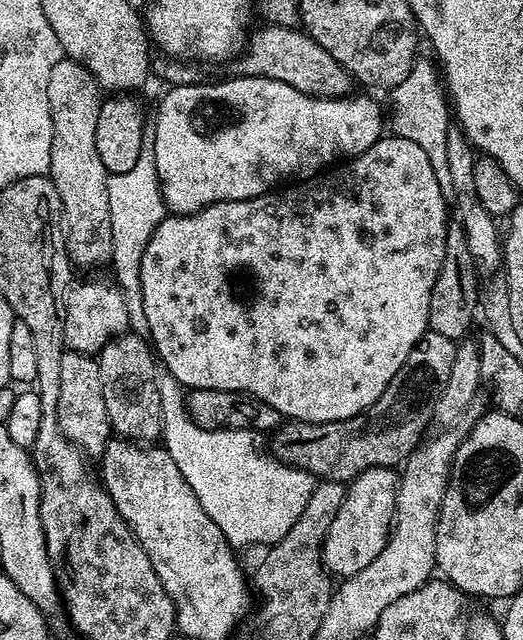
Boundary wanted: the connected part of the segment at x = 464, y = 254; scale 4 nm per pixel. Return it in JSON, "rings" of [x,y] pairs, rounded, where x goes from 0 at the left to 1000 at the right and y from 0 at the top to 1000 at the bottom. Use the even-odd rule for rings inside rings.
{"rings":[[[876,350],[855,355],[851,369],[851,406],[843,406],[843,425],[836,425],[836,438],[828,444],[828,456],[820,463],[818,511],[828,519],[864,531],[885,531],[901,516],[901,502],[912,497],[920,478],[920,430],[908,417],[897,381],[889,375],[889,363]]]}

